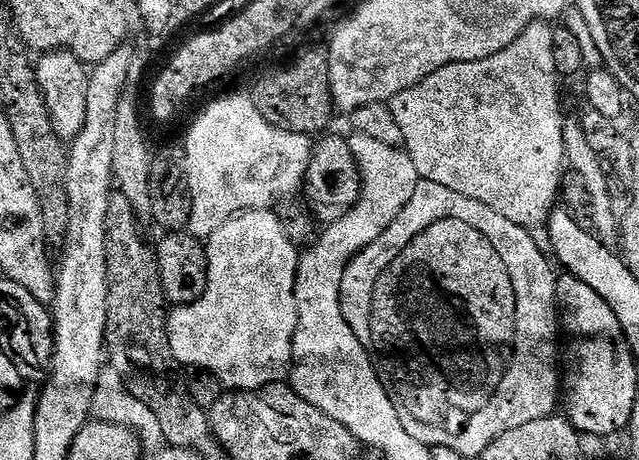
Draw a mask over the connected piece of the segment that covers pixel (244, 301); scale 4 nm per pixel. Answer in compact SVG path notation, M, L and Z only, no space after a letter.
M251 209L248 213L240 213L232 218L224 227L216 230L205 242L206 258L210 260L208 283L204 295L190 305L175 308L168 317L168 332L170 335L170 351L173 360L182 365L195 365L198 369L207 369L214 377L219 377L230 391L253 391L267 389L270 385L285 382L291 376L294 364L294 336L298 330L298 300L296 287L298 286L298 263L300 260L299 246L285 233L285 227L278 218L277 212L268 209Z

